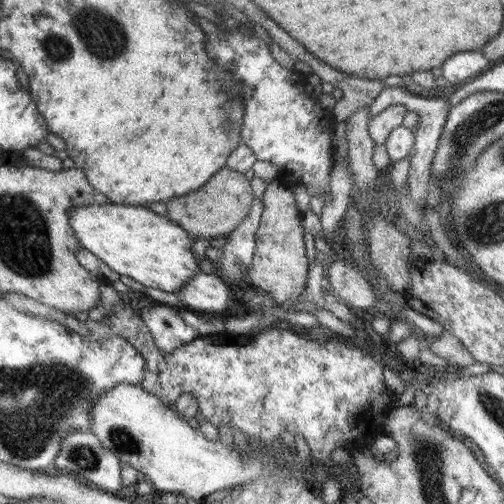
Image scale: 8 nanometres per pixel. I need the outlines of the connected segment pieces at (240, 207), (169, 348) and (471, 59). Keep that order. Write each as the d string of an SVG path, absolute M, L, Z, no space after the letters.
M231 168L218 170L204 186L194 190L192 194L174 198L167 204L167 217L178 226L182 226L194 239L216 239L231 233L247 218L255 199L248 178Z
M160 303L157 306L142 308L140 317L146 323L156 348L162 354L172 354L178 346L189 344L199 337L196 330L186 324L172 306Z
M460 51L449 56L444 62L442 76L454 85L461 85L477 77L488 69L493 62L482 51Z

